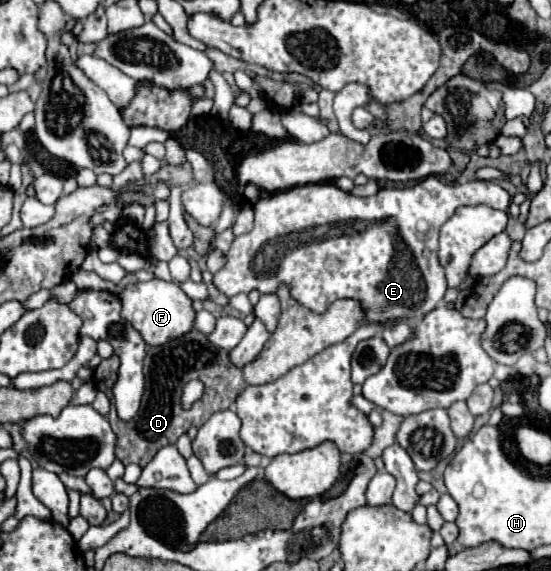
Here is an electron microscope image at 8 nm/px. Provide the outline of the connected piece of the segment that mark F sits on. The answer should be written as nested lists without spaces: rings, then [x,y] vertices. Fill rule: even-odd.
[[[152,278],[148,282],[132,284],[120,294],[120,302],[122,302],[122,316],[130,320],[134,328],[138,328],[138,332],[150,346],[166,344],[178,336],[184,336],[194,326],[196,312],[192,310],[192,300],[182,292],[182,288],[176,282]]]

